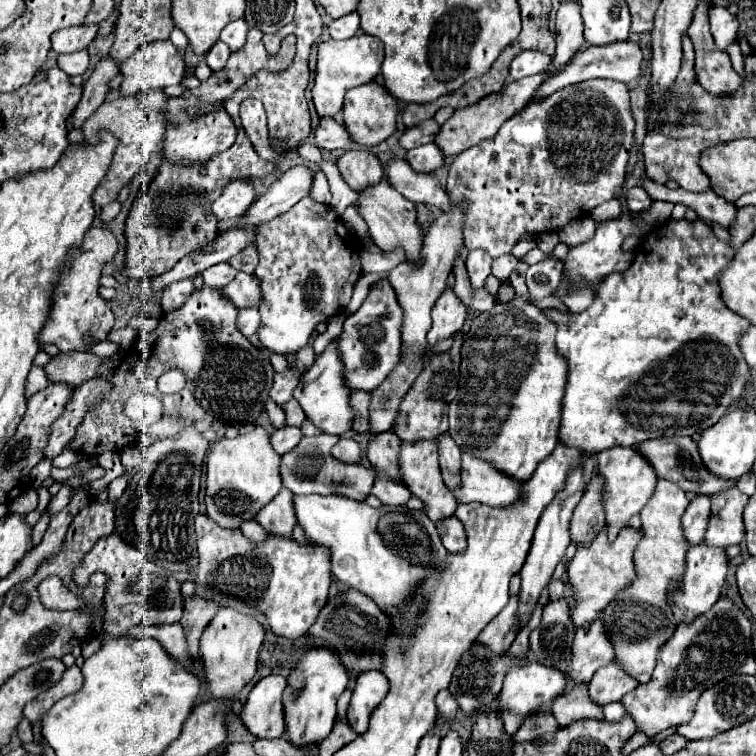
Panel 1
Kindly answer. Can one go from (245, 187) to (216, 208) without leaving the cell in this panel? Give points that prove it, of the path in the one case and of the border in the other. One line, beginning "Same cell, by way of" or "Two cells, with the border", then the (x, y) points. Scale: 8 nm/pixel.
Same cell, by way of (231, 193)

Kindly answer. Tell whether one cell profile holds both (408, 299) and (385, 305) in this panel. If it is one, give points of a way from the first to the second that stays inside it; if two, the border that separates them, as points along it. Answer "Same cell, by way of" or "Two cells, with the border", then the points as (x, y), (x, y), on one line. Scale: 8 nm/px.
Two cells, with the border (379, 385), (388, 376), (389, 371), (396, 367), (397, 361), (400, 361), (400, 330), (403, 310), (400, 304), (398, 304), (395, 290), (388, 279)

